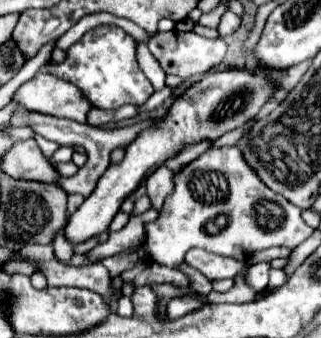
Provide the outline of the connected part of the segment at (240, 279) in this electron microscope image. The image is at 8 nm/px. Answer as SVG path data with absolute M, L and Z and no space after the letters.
M246 265L245 269L239 273L233 280L233 287L224 293L219 293L212 290L208 296L207 301L209 303L248 303L255 300L255 291L246 283L245 276L249 265Z

